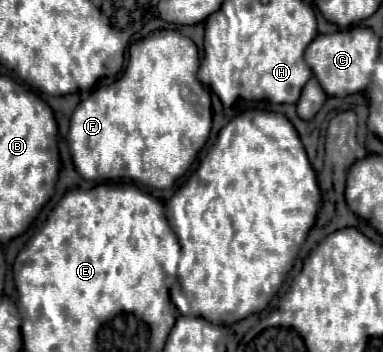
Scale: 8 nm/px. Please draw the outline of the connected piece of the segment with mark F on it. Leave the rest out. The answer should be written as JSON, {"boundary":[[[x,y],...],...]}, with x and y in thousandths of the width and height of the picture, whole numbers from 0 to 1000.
{"boundary":[[[410,85],[347,119],[326,205],[295,239],[253,250],[185,330],[175,403],[201,489],[248,517],[337,506],[389,534],[446,534],[493,483],[551,375],[551,278],[514,227],[514,199],[520,142],[509,119],[457,85]]]}

